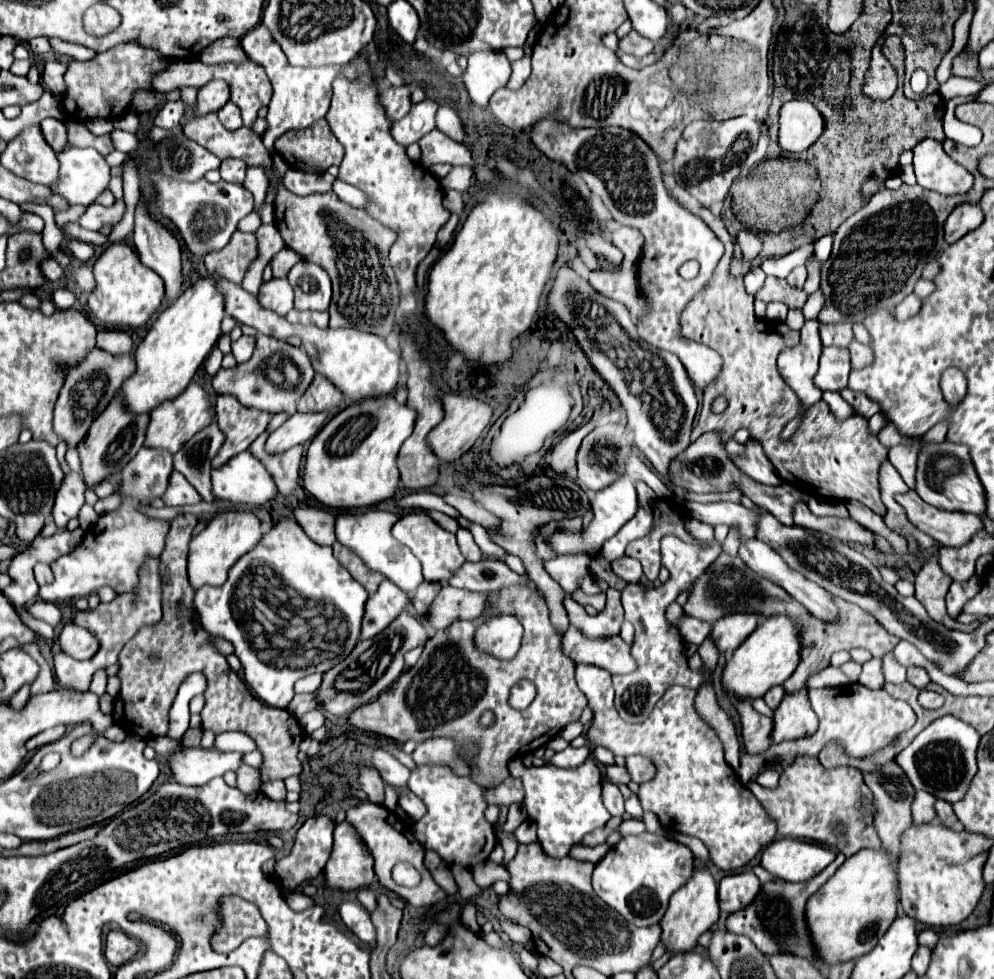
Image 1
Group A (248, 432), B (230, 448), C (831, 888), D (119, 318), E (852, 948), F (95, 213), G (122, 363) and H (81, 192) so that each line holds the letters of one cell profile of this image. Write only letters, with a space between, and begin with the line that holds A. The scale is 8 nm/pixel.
A B
C E
D
F
G
H

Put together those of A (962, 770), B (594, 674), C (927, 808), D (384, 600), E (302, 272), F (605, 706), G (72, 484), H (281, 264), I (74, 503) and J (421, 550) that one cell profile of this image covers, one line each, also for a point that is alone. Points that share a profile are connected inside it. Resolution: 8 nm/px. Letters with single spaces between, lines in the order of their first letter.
A
B F
C
D
E
G I
H
J

